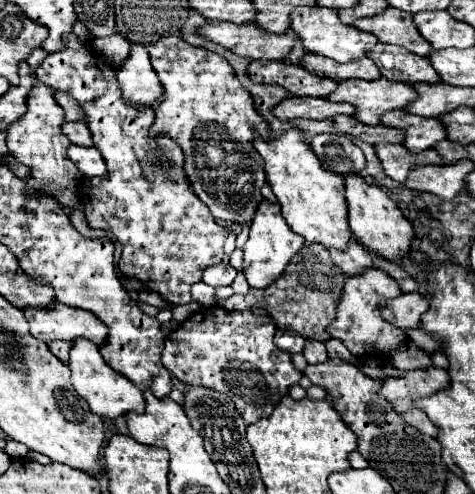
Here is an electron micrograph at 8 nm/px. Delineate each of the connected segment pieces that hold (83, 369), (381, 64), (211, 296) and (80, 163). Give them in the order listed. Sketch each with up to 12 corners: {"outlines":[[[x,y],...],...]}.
{"outlines":[[[73,341],[75,391],[99,417],[145,411],[143,391]],[[399,45],[369,51],[381,75],[411,85],[441,81],[427,57]],[[203,281],[191,287],[193,301],[205,307],[215,303],[215,289]],[[71,145],[67,157],[87,177],[103,177],[105,161],[97,147]]]}

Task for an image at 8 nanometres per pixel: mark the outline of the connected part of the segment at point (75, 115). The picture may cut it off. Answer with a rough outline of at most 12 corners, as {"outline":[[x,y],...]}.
{"outline":[[57,91],[55,101],[65,111],[65,121],[85,117],[69,93]]}

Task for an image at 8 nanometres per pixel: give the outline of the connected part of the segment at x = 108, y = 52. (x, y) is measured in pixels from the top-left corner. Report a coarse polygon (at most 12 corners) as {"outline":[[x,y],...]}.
{"outline":[[118,32],[97,38],[95,50],[115,69],[127,58],[131,43]]}

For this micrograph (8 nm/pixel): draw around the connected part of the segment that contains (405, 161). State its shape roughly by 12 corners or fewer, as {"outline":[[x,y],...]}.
{"outline":[[377,145],[385,173],[403,183],[419,165],[443,163],[435,149],[409,153],[405,145]]}

